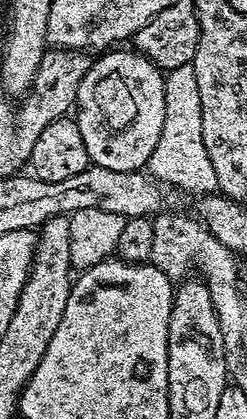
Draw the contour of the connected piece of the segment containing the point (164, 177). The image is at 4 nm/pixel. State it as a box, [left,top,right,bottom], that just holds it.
[147,64,217,194]

